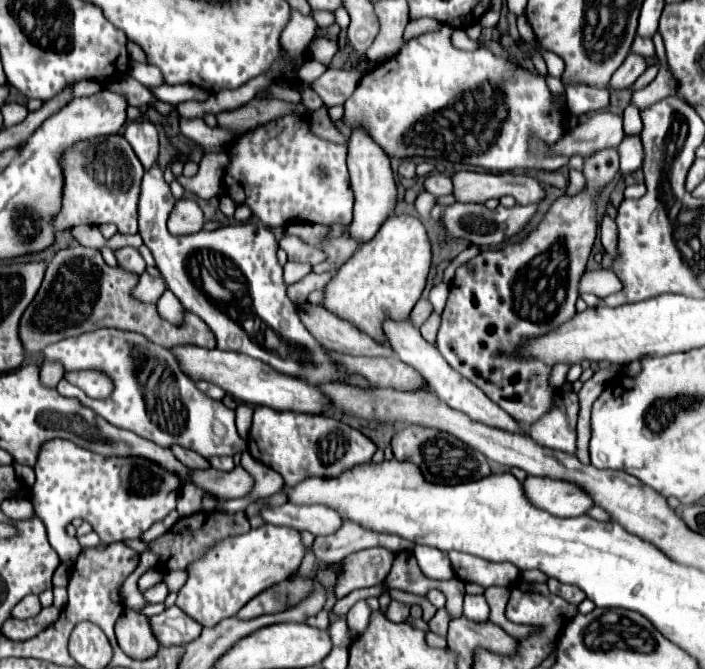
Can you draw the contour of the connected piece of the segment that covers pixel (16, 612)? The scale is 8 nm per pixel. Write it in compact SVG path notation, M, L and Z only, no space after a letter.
M26 596L22 602L18 602L12 610L12 616L14 618L30 618L30 616L36 616L40 612L40 602L38 602L38 596Z

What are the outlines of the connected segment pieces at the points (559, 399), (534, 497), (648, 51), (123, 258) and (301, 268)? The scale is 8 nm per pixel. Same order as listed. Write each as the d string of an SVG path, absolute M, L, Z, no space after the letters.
M562 390L556 396L556 408L530 426L530 438L544 448L576 456L576 418L578 418L576 392Z
M528 476L522 486L528 494L528 500L552 516L584 516L594 506L594 500L588 496L588 492L568 480Z
M636 36L631 46L631 51L646 57L653 57L656 54L652 39Z
M124 246L120 250L116 250L116 256L118 256L118 264L124 266L126 270L130 272L136 272L136 274L142 274L146 264L144 264L144 258L140 256L140 252L132 246Z
M286 262L284 264L284 282L294 284L308 276L312 272L312 266L308 262Z

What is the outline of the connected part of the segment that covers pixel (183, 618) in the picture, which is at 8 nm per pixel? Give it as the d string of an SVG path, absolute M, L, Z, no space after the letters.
M176 606L166 608L158 616L152 616L150 624L162 646L170 646L170 644L184 646L196 640L196 636L200 636L200 630L202 630L202 626L196 624L196 620L192 620Z

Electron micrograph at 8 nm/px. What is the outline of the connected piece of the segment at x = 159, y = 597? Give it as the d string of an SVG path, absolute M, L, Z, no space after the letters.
M160 582L160 584L152 586L150 590L146 590L146 592L144 592L144 598L146 598L146 602L148 602L148 604L164 602L164 600L166 600L166 596L168 596L168 586L166 586L164 582Z

